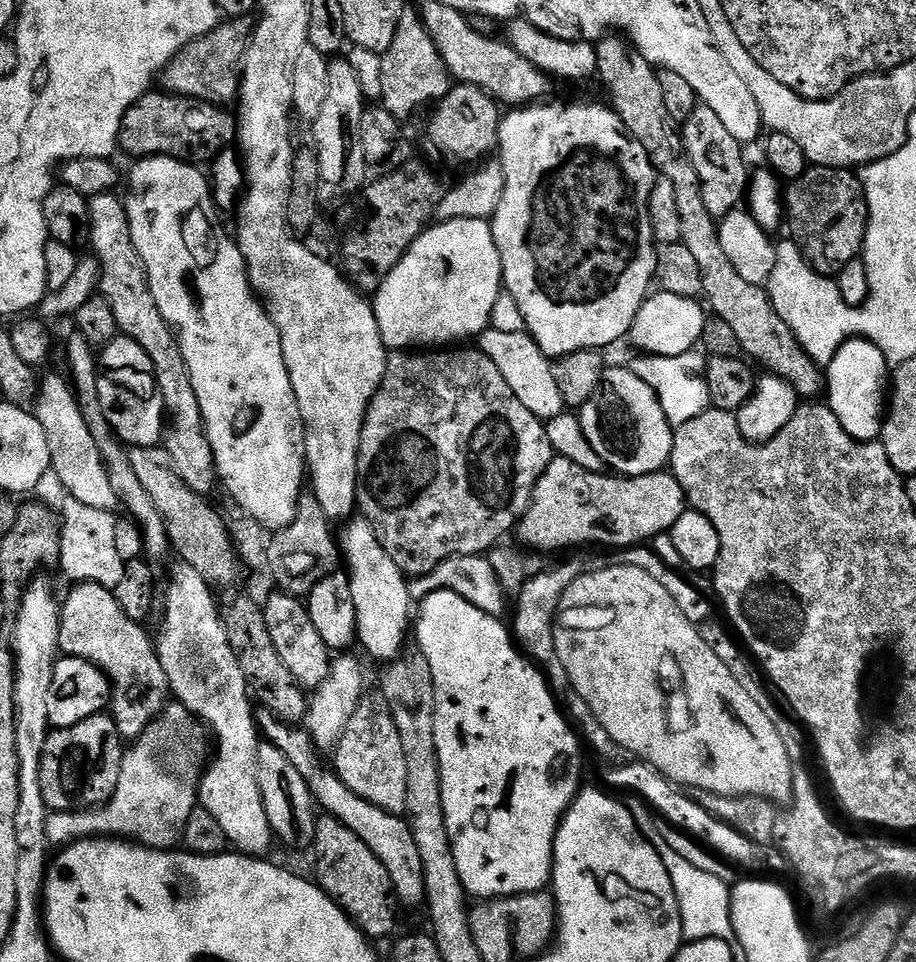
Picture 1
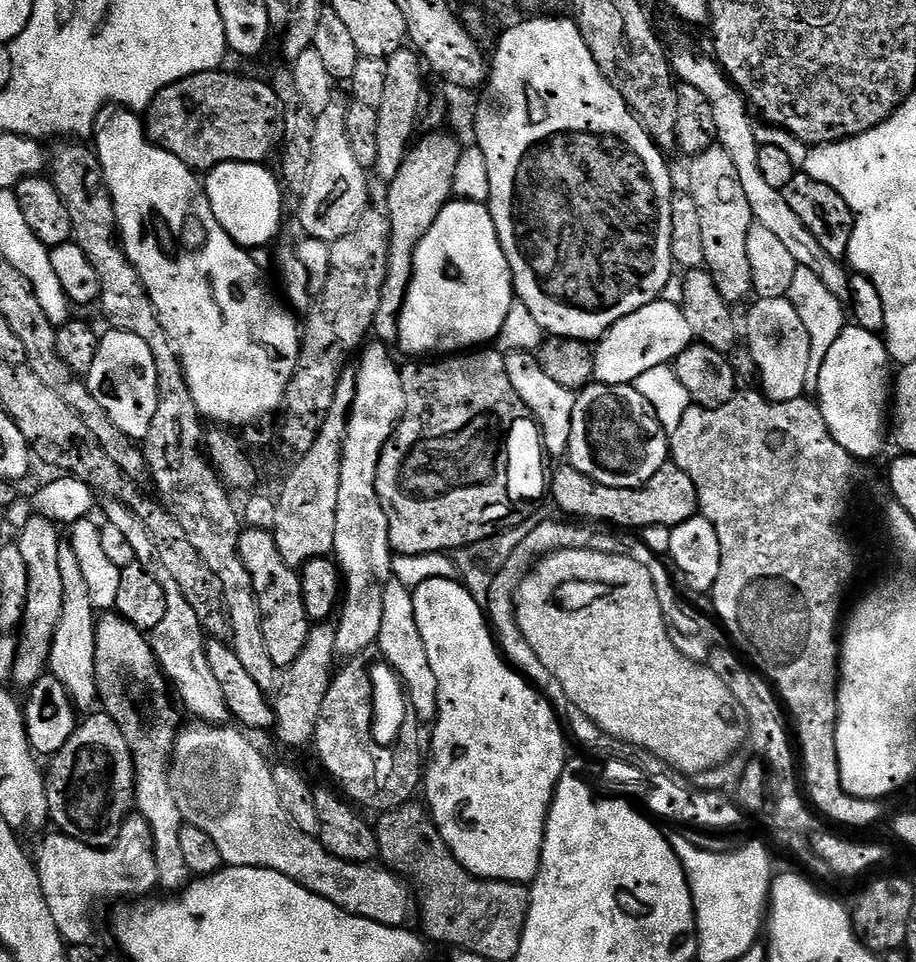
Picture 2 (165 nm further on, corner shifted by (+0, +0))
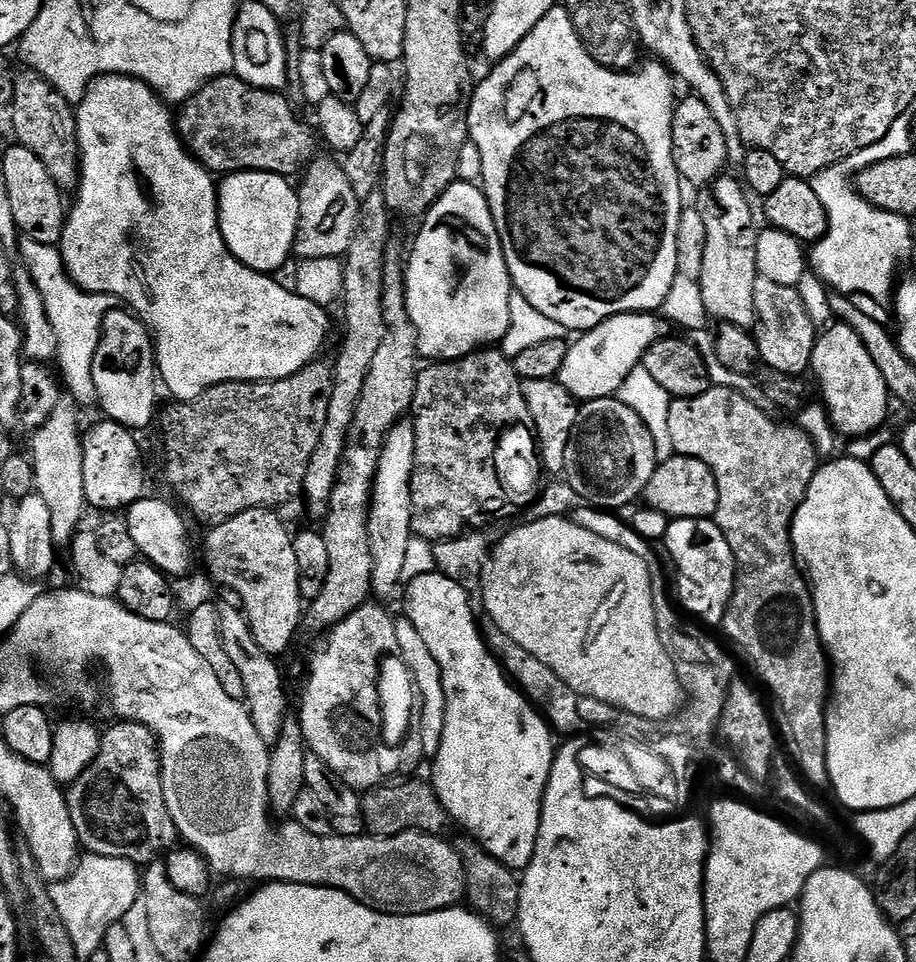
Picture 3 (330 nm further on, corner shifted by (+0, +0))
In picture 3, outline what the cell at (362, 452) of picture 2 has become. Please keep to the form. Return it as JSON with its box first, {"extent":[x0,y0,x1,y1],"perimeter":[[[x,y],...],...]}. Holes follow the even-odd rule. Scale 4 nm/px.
{"extent":[368,419,416,597],"perimeter":[[[411,419],[398,421],[382,446],[372,487],[372,504],[368,508],[368,542],[372,555],[372,590],[378,597],[392,596],[401,587],[407,543],[412,540],[412,467],[416,435]]]}

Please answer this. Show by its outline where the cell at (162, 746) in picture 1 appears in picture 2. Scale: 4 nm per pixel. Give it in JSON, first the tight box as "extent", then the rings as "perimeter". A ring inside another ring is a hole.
{"extent":[34,814,158,946],"perimeter":[[[139,814],[129,815],[118,838],[109,848],[91,848],[65,836],[59,830],[52,830],[52,833],[41,842],[40,849],[34,852],[34,863],[42,894],[46,898],[46,906],[50,906],[50,915],[54,917],[54,926],[58,926],[58,934],[62,934],[64,943],[68,946],[87,944],[93,939],[92,915],[96,912],[96,900],[127,901],[129,898],[144,898],[155,893],[152,891],[157,891],[158,888],[158,868],[154,866],[150,826]]]}

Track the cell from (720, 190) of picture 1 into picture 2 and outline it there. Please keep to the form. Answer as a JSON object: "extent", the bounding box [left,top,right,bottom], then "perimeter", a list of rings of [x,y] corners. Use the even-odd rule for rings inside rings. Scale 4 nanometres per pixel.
{"extent":[686,148,754,306],"perimeter":[[[707,148],[702,154],[691,157],[689,164],[692,165],[688,168],[686,188],[698,205],[698,215],[702,221],[704,268],[712,276],[714,286],[725,302],[733,306],[739,305],[739,300],[746,299],[748,295],[751,297],[754,292],[750,258],[746,254],[746,238],[754,223],[750,202],[746,202],[738,170],[724,148]]]}

